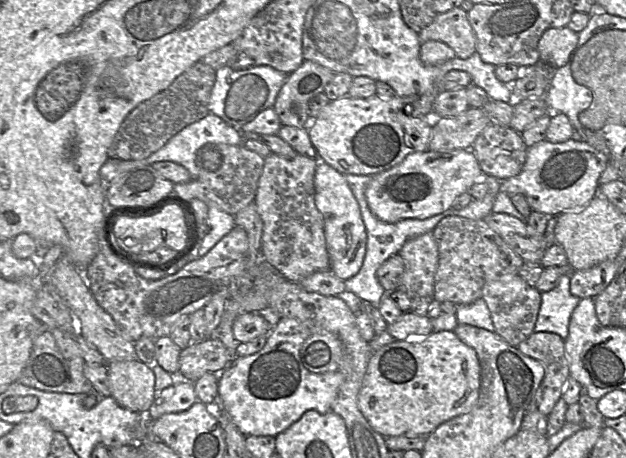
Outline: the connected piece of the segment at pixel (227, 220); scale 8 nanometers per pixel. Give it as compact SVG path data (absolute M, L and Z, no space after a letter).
M210 206L207 217L207 232L196 248L196 259L206 255L235 226L234 216Z

